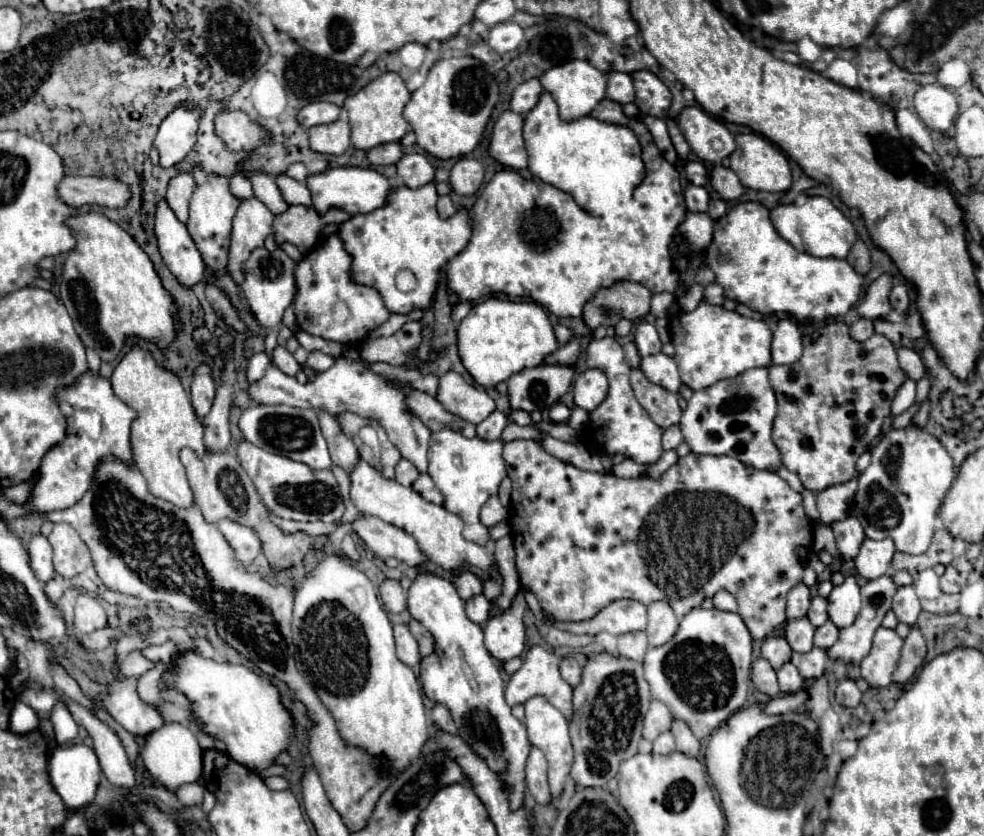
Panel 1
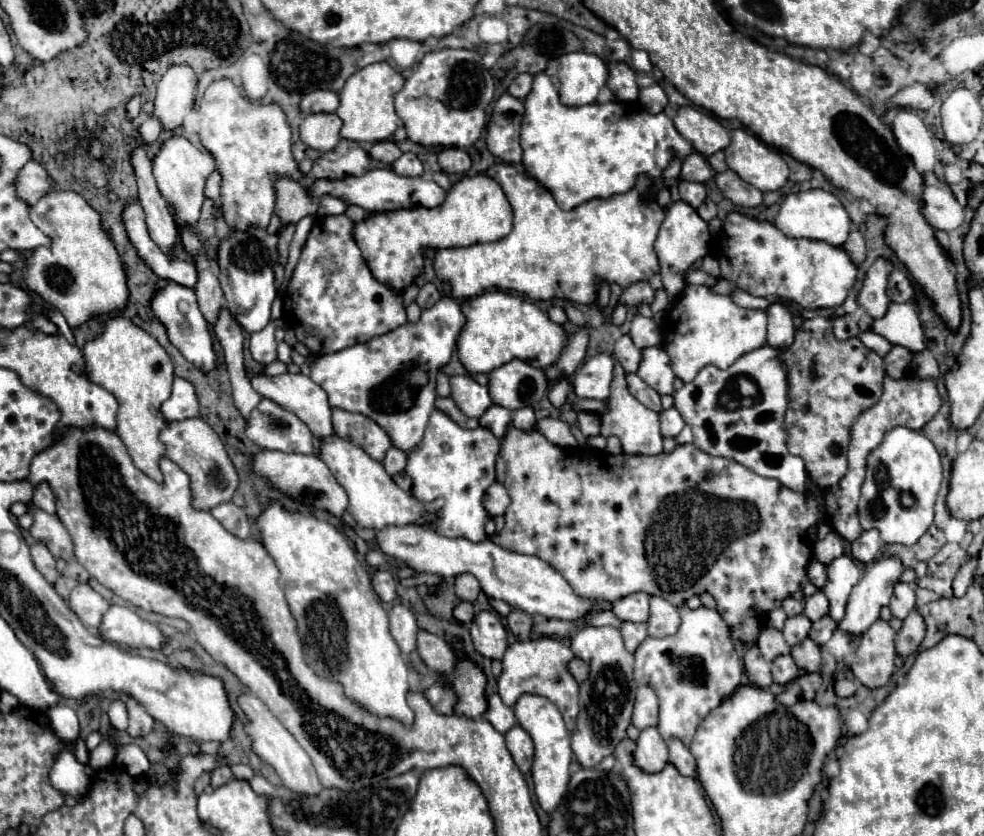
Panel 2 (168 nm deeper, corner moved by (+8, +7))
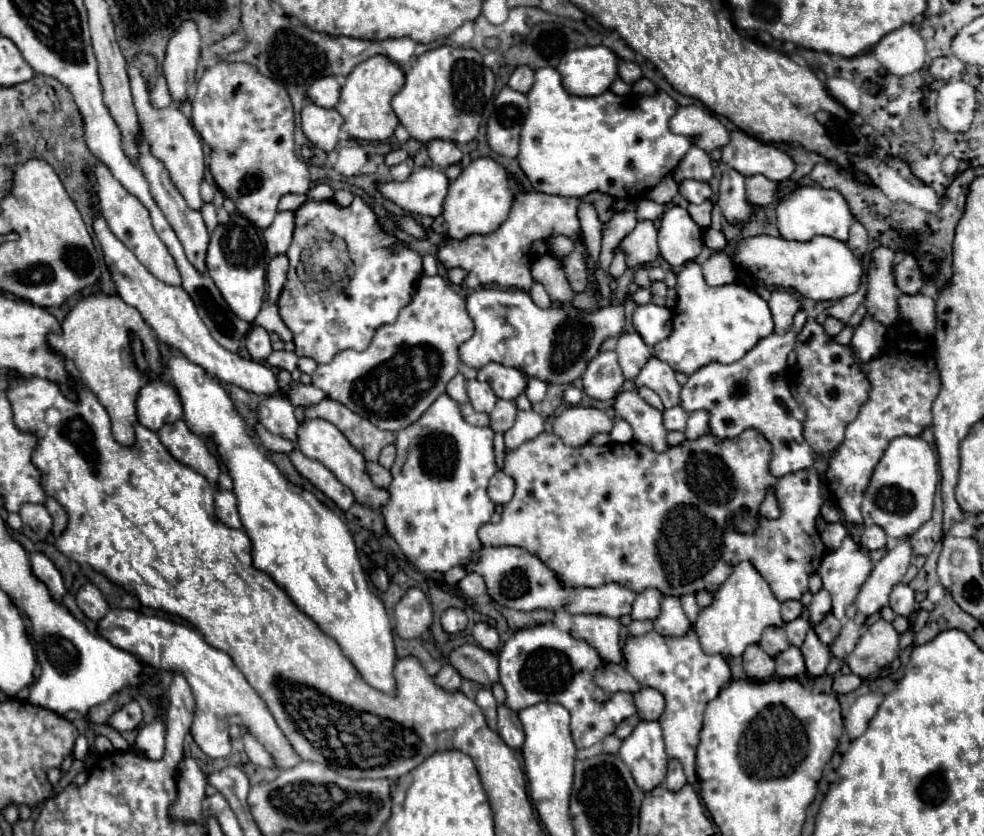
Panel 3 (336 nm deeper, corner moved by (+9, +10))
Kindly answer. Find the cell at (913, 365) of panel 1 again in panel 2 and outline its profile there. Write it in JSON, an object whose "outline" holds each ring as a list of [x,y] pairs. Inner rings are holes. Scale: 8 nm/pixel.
{"outline":[[[873,331],[861,333],[861,335],[859,335],[859,339],[861,339],[869,349],[873,349],[875,353],[879,353],[881,357],[885,357],[885,355],[893,349],[893,345],[891,345],[891,343],[887,343],[887,339],[883,339],[883,335],[875,335]]]}

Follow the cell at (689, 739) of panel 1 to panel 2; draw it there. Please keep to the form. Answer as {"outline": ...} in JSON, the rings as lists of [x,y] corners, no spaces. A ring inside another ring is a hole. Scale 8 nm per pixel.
{"outline":[[[675,737],[669,739],[667,745],[669,745],[669,761],[681,771],[681,775],[693,777],[697,765],[695,765],[695,759],[693,759],[689,747],[681,739],[675,739]]]}

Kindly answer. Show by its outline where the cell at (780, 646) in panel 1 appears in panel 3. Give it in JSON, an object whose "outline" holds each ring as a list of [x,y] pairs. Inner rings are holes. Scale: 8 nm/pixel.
{"outline":[[[770,626],[764,630],[762,634],[762,640],[760,640],[760,648],[770,654],[770,656],[776,656],[778,652],[784,652],[788,648],[788,640],[786,640],[786,632],[784,628],[776,628],[776,626]]]}

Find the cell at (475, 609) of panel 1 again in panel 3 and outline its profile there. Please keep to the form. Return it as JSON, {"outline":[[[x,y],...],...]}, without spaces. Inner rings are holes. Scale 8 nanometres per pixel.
{"outline":[[[448,608],[442,614],[440,622],[442,622],[442,628],[444,628],[446,634],[456,634],[456,632],[462,632],[466,628],[468,618],[466,618],[466,614],[460,608]]]}

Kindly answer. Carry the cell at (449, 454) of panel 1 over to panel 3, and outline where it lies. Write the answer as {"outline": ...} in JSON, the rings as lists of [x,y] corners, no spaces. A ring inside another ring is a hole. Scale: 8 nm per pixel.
{"outline":[[[448,394],[436,398],[436,402],[410,426],[396,432],[396,460],[390,468],[392,482],[388,502],[382,506],[382,518],[388,534],[398,542],[406,558],[420,568],[420,572],[448,572],[454,566],[466,566],[476,560],[480,540],[478,528],[490,522],[494,514],[494,502],[488,498],[488,480],[498,472],[492,448],[494,432],[468,424],[460,414],[460,404]]]}

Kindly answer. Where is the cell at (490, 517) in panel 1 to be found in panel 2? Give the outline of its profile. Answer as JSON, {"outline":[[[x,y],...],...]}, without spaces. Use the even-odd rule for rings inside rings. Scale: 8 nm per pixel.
{"outline":[[[493,483],[487,489],[485,499],[483,499],[485,511],[489,513],[489,517],[497,517],[497,515],[503,515],[505,513],[507,505],[509,505],[509,495],[507,495],[505,487],[501,483]]]}

